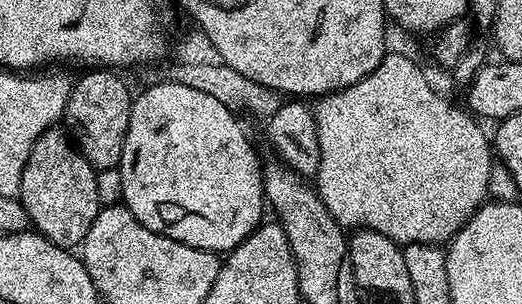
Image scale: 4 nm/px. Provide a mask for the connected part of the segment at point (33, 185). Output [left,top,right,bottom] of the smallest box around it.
[17,127,100,250]

